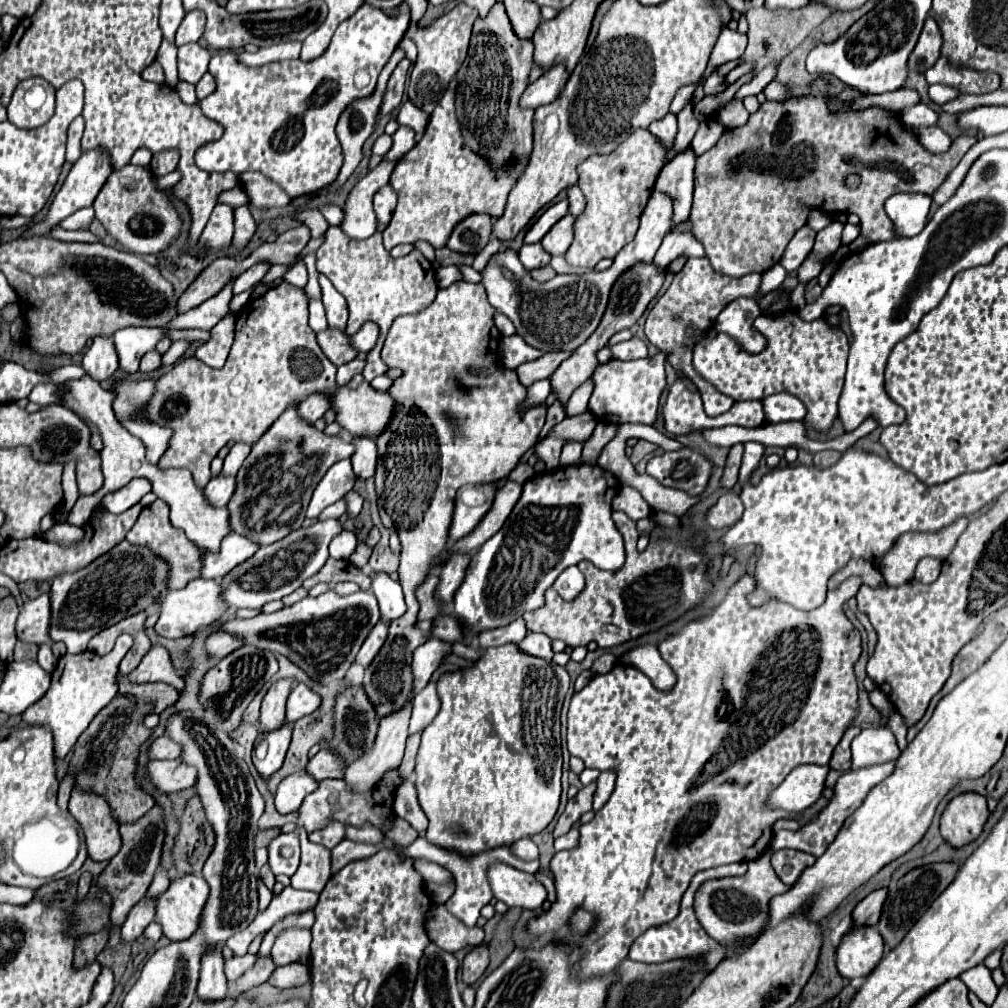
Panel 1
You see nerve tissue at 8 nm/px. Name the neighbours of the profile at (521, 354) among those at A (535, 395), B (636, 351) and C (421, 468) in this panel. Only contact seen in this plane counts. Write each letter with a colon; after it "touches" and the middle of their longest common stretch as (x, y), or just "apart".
A: apart
B: apart
C: touches (499, 358)

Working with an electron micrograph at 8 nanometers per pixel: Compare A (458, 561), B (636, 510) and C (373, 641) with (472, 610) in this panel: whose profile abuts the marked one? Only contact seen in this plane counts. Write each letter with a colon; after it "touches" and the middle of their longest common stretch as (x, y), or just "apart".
A: touches (462, 580)
B: touches (613, 497)
C: apart

